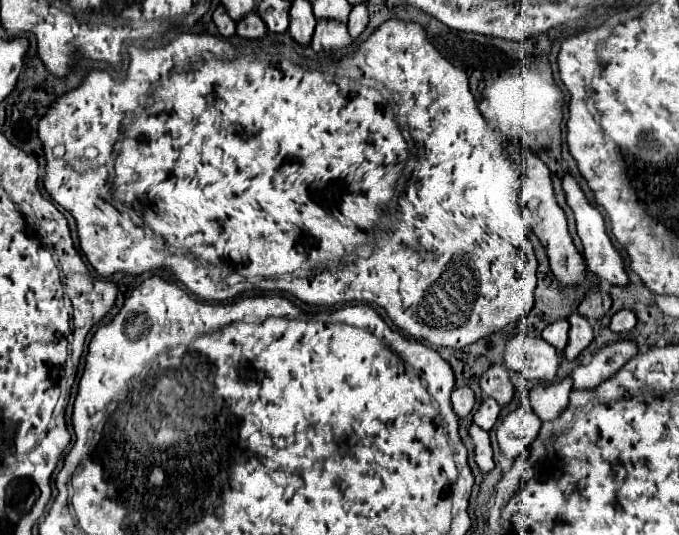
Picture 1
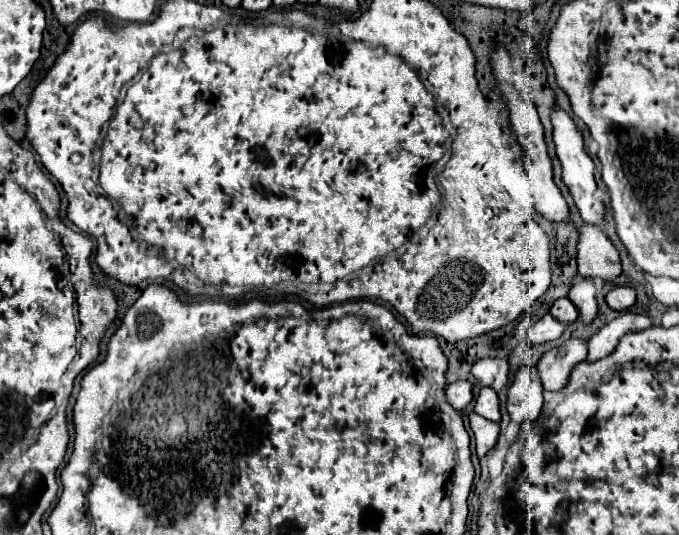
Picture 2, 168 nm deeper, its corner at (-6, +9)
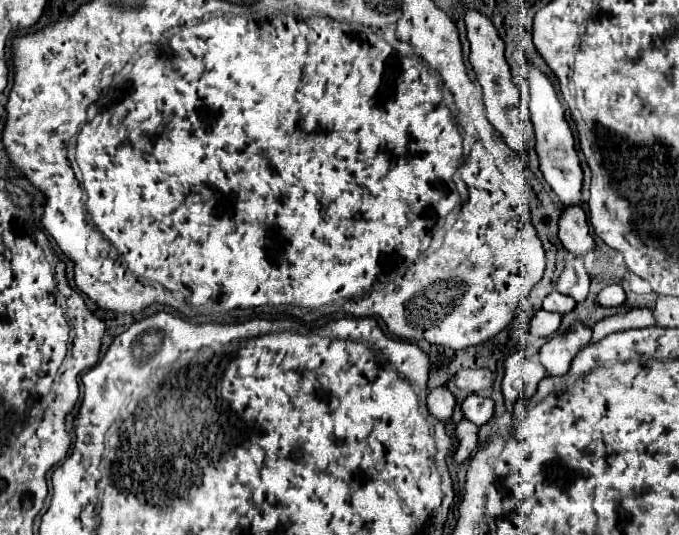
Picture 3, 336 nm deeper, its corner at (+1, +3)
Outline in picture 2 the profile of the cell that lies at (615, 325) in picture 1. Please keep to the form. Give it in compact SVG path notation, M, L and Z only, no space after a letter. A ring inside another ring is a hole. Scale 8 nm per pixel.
M616 286L606 294L606 302L614 310L626 310L634 304L634 300L636 300L636 292L630 286Z

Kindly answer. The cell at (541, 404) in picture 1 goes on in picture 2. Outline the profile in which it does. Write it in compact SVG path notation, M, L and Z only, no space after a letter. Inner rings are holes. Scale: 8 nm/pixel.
M570 338L560 346L548 350L540 362L538 372L544 384L544 390L560 390L566 386L572 368L582 362L588 354L588 342L580 338Z

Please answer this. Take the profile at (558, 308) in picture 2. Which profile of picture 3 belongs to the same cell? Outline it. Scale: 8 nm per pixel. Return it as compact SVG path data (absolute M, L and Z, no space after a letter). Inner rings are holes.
M553 292L553 294L549 294L549 296L543 300L543 308L545 308L547 312L567 314L567 312L571 312L571 310L575 308L575 302L573 302L573 298L569 298L569 296L561 296L559 292Z

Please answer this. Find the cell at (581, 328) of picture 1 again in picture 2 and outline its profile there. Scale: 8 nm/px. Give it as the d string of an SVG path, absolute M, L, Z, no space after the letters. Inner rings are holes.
M576 274L568 298L576 304L582 322L590 324L596 318L598 306L596 306L596 286L594 286L592 278L584 278L584 276Z

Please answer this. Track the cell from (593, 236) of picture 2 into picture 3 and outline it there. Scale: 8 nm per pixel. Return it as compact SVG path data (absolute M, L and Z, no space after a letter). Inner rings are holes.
M567 206L559 220L559 240L573 256L585 256L595 250L595 240L589 234L587 216L581 206Z

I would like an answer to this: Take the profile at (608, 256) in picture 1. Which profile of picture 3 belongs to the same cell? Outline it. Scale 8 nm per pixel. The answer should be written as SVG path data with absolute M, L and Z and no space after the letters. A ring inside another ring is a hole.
M531 62L525 64L525 78L529 82L529 110L531 110L531 122L535 126L535 138L537 138L535 150L539 154L541 172L543 172L547 184L559 196L563 206L579 204L581 188L583 188L583 170L581 170L581 162L579 162L579 156L575 150L575 138L573 138L571 126L565 120L563 106L557 100L551 80L543 72L539 72L535 66L531 66Z

